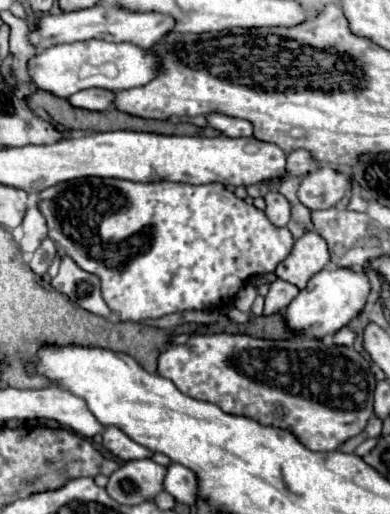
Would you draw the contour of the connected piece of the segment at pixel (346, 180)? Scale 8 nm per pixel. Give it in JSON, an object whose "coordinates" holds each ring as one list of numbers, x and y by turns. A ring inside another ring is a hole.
{"coordinates":[[322,168,306,174,296,194,306,208,324,210,336,206,350,188,352,188,350,174,336,172,334,168]]}

